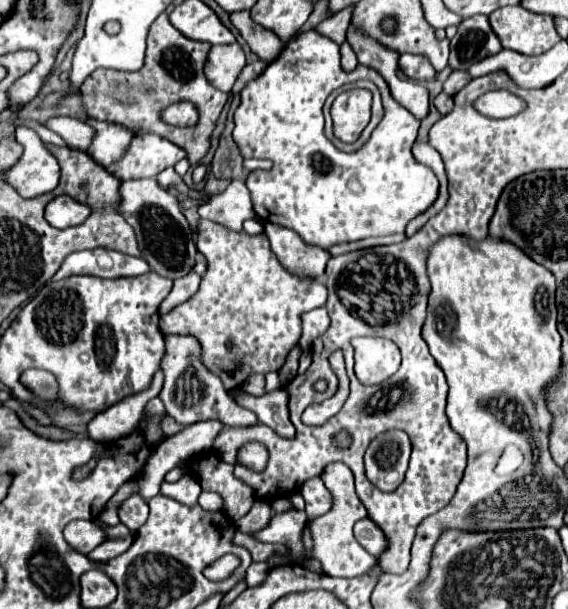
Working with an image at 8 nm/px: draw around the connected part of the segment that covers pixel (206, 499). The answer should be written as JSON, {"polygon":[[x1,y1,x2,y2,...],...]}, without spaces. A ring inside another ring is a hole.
{"polygon":[[202,490,200,498,198,498,198,504,204,508,204,510,222,510,222,500,220,500,220,494,216,492,206,492]]}

